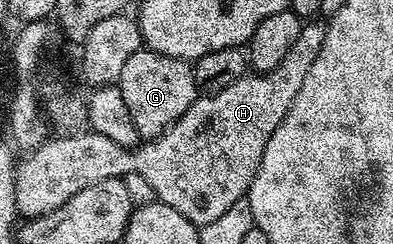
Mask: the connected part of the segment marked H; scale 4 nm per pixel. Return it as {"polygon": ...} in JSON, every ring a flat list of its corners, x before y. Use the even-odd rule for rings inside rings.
{"polygon":[[307,22,299,37,290,47,289,54,270,73,247,73,237,78,217,93,197,96,175,124,157,138,149,138,131,149,114,143,108,136,87,131,82,136,64,138,53,136,43,140,29,157,19,158,16,167,16,212,21,218,41,217,66,203,70,196,84,191,86,187,104,179,123,178,128,173,142,175,157,197,157,200,182,214,192,225,201,227,216,221,236,203,247,196,250,183,261,166,262,155,282,119,289,113,294,99,318,57,325,42,327,24]]}

